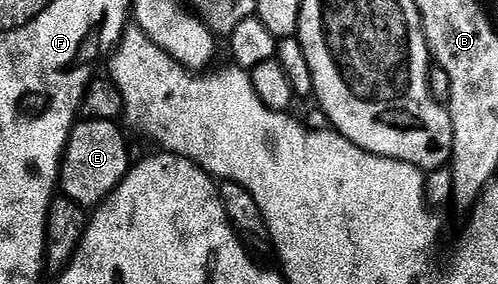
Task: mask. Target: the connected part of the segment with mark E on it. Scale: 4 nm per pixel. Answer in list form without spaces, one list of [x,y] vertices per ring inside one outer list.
[[[80,120],[72,127],[72,135],[64,149],[64,161],[60,163],[58,186],[63,197],[74,200],[82,207],[95,208],[120,187],[120,182],[128,175],[130,165],[127,158],[129,139],[124,138],[123,132],[118,127],[116,122],[106,120]]]

